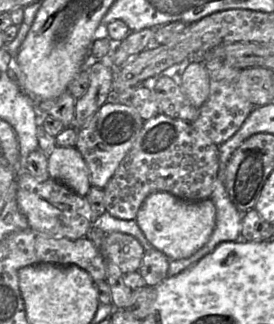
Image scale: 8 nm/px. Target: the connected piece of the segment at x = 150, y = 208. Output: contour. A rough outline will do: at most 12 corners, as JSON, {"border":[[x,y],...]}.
{"border":[[157,191],[135,221],[170,260],[192,256],[216,224],[210,198]]}

